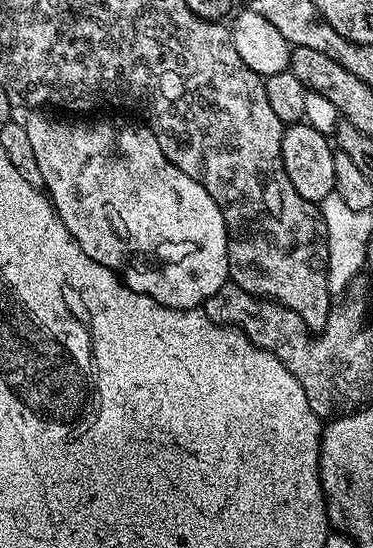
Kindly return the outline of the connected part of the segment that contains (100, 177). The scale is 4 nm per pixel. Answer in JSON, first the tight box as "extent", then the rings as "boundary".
{"extent":[25,109,229,311],"boundary":[[[35,109],[30,112],[31,115],[25,119],[25,126],[29,133],[29,142],[33,144],[33,154],[37,156],[37,169],[41,169],[41,177],[45,177],[45,194],[55,207],[55,212],[61,217],[65,229],[85,249],[93,261],[105,265],[111,272],[118,275],[123,280],[123,284],[129,289],[133,289],[142,295],[148,295],[156,299],[158,303],[163,303],[167,307],[176,307],[182,311],[188,309],[202,308],[217,289],[224,287],[229,281],[229,272],[227,270],[227,226],[221,217],[221,209],[205,193],[205,189],[193,177],[181,173],[177,165],[173,165],[161,153],[161,145],[157,141],[155,134],[150,131],[146,125],[134,127],[131,123],[122,123],[119,119],[95,119],[99,117],[63,117],[67,119],[54,119],[54,114],[48,113],[43,109]]]}

